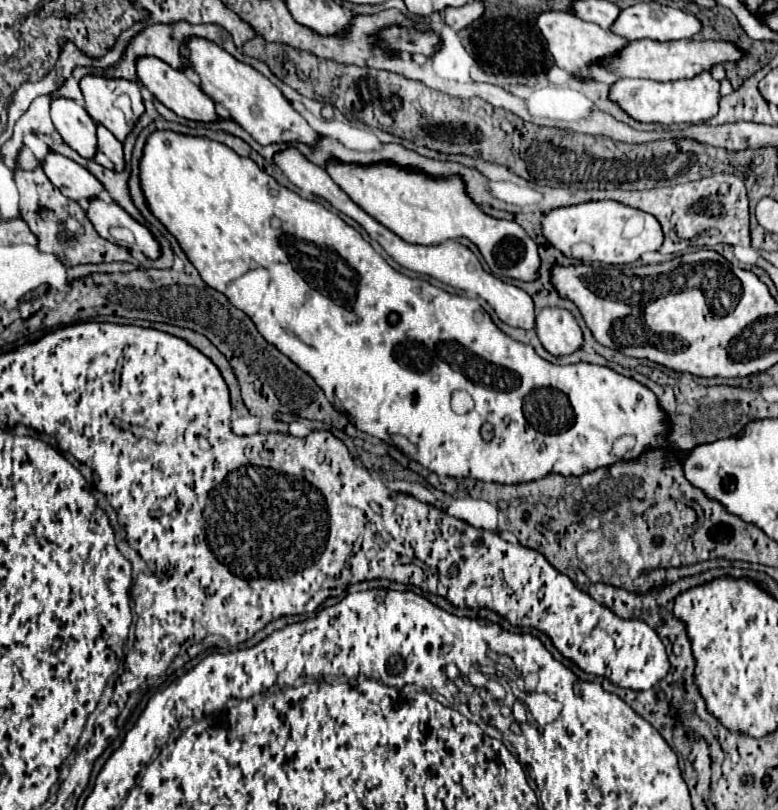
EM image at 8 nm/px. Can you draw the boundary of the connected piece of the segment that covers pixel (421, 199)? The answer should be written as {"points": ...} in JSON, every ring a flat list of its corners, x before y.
{"points":[[329,159,325,165,331,179,373,219,383,223,387,229,397,233,407,243,419,245,439,245,445,239,471,239,483,253,489,269,497,277,511,277,521,281,537,279,539,253,537,245,523,243,523,227,515,221,495,219,481,211,481,207,469,197,465,181,461,175,433,177,409,167,399,167,395,163,343,163,339,159]]}

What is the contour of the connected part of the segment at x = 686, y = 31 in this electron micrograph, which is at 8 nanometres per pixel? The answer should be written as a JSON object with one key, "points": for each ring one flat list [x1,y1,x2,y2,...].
{"points":[[639,1,631,7,621,9,617,21,613,23,611,29,615,35,625,37,627,41,637,41,637,39,653,39,653,41,673,41,673,39,691,39,695,35,699,35,701,31,701,23,697,21,697,17,669,7,669,5,661,5,657,1]]}

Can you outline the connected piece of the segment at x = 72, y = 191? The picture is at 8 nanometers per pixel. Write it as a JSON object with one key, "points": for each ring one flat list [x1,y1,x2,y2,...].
{"points":[[51,151,39,163,47,179,69,199,85,201,97,197,103,191,103,185,85,167,67,159,65,155]]}

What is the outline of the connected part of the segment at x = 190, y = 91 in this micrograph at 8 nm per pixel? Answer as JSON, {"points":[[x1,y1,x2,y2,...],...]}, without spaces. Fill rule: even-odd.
{"points":[[139,57,135,61,135,71,137,71,137,79,141,81,141,85,145,85,157,97,157,101,161,101,167,109,171,109,179,117,193,119,193,121,205,121,205,123,219,119,211,97,207,97,199,85,189,81,183,71,173,69,171,65,167,65,165,61,161,61,157,57]]}

